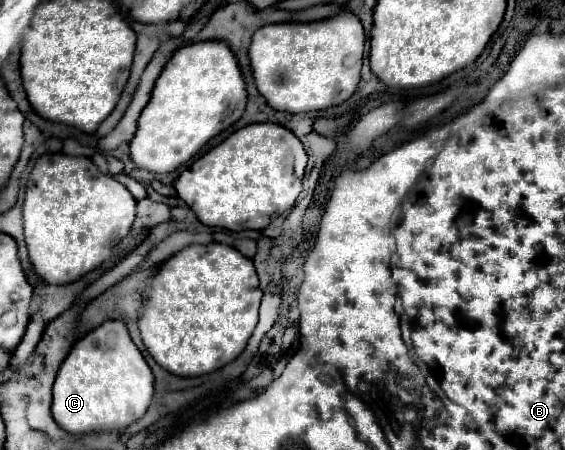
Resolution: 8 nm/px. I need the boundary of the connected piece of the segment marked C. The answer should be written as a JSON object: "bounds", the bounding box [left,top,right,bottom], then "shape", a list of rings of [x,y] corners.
{"bounds":[53,320,153,434],"shape":[[[107,320],[95,330],[87,332],[81,340],[75,342],[69,356],[63,360],[55,384],[53,384],[53,418],[71,434],[87,434],[93,430],[125,428],[145,414],[153,398],[153,372],[147,366],[143,354],[133,344],[129,330],[123,320]]]}

